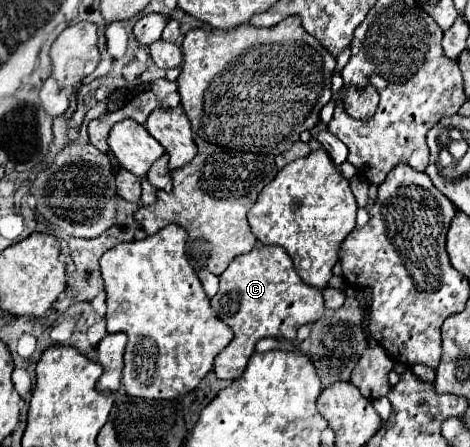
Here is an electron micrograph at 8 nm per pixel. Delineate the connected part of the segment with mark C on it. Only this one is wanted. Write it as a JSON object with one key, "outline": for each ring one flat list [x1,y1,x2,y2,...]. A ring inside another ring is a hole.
{"outline":[[257,246,251,252,237,256,219,278,221,286,211,298,211,308,217,312,219,320,235,332,231,344,215,358,213,372,221,380,235,380,243,374,247,360,261,338,295,340,295,334,303,324,317,322,325,312,323,292,307,286,299,278,291,258,279,246]]}

